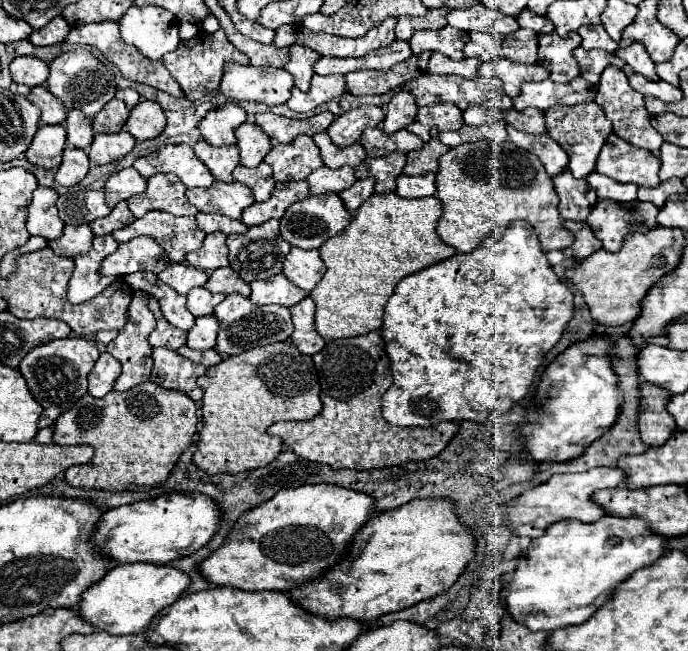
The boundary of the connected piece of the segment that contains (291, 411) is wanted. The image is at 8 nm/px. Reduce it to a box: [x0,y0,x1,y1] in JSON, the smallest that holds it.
[193,340,323,474]

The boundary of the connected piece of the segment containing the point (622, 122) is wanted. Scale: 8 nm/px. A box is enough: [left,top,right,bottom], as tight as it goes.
[595,66,663,152]

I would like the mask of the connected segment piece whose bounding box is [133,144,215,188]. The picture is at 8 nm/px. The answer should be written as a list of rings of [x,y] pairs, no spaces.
[[[187,144],[163,146],[157,152],[137,158],[133,166],[143,178],[151,178],[161,172],[173,172],[185,184],[185,188],[209,188],[215,182],[213,174],[197,160],[193,148]]]

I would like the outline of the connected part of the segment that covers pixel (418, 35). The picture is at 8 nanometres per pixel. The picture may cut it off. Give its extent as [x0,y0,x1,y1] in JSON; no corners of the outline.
[411,26,469,60]

